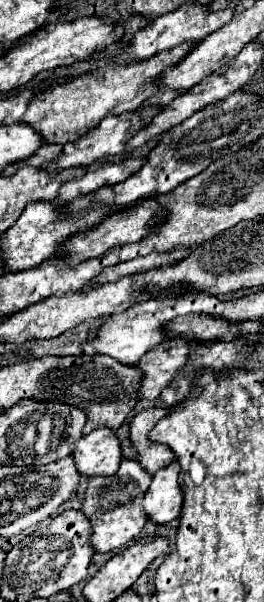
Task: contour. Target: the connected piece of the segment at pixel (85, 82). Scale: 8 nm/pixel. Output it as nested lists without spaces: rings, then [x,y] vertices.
[[[197,43],[177,45],[177,49],[157,53],[157,57],[133,61],[133,65],[117,65],[113,69],[107,69],[101,77],[81,75],[69,85],[51,85],[49,89],[45,89],[45,93],[41,93],[41,97],[37,97],[37,101],[29,101],[29,109],[25,111],[25,117],[21,117],[21,121],[33,125],[33,129],[37,129],[41,137],[45,137],[45,143],[65,145],[67,141],[77,141],[87,131],[95,129],[103,117],[137,111],[141,103],[157,93],[157,81],[161,73],[177,65],[185,55],[189,55],[189,49],[193,49],[195,45]]]

